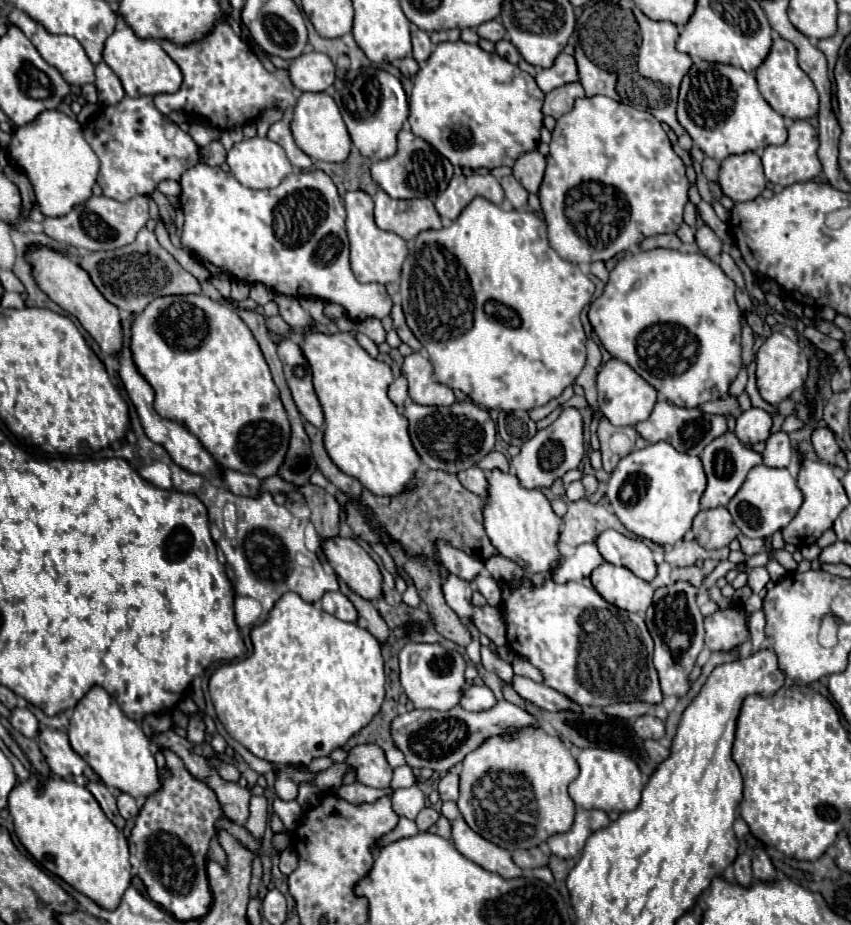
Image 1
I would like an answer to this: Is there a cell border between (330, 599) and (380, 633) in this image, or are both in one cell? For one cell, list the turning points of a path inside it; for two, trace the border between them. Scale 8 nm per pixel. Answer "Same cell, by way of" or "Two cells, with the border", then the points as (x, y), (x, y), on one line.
Two cells, with the border (339, 591), (350, 599), (354, 608), (358, 611), (358, 621), (356, 623)

